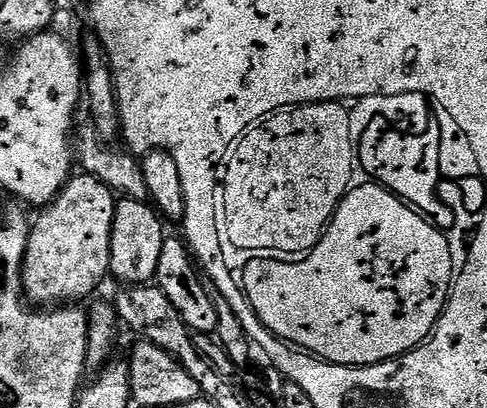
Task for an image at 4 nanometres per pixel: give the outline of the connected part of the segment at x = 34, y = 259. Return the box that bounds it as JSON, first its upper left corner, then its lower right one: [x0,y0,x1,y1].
[23,174,117,306]

